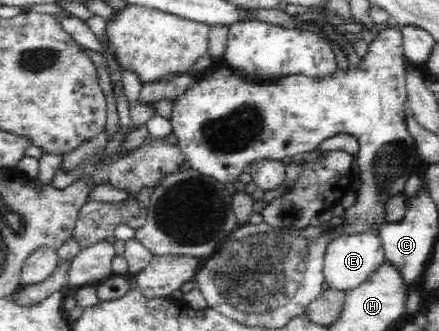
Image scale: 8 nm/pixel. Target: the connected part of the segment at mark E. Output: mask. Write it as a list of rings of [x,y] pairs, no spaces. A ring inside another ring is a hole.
[[[365,233],[335,238],[327,246],[325,252],[325,282],[327,282],[331,290],[348,292],[361,285],[361,283],[365,283],[368,277],[371,277],[384,261],[384,247],[378,234]]]

